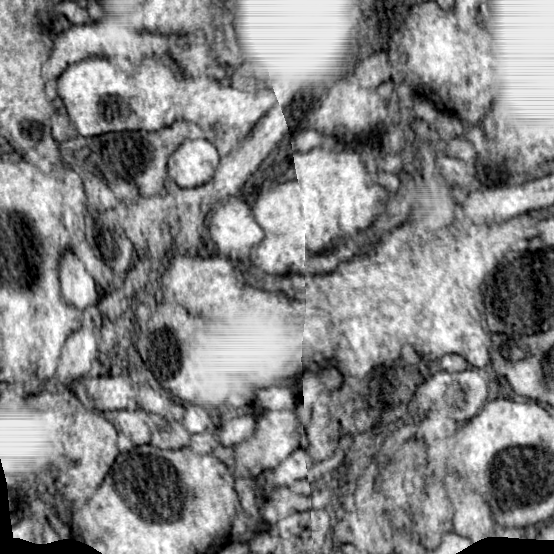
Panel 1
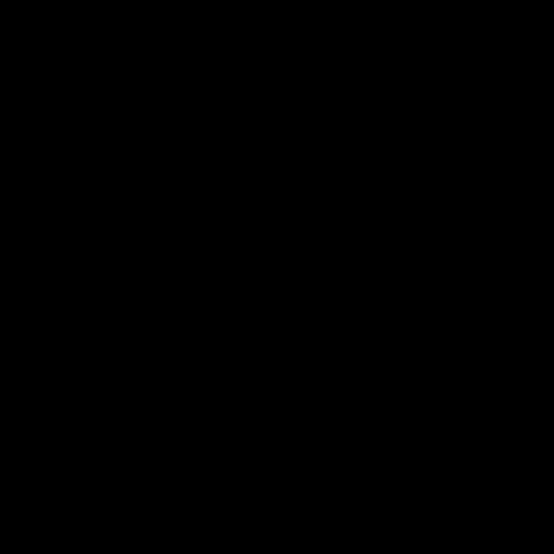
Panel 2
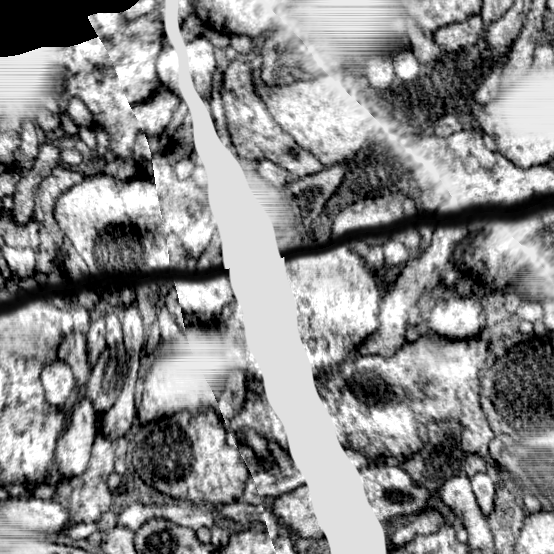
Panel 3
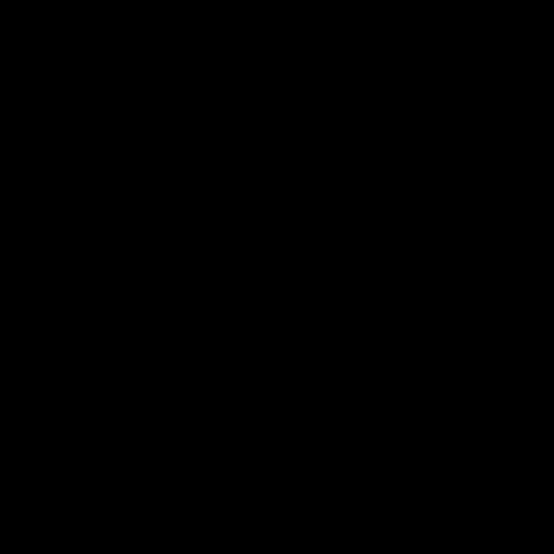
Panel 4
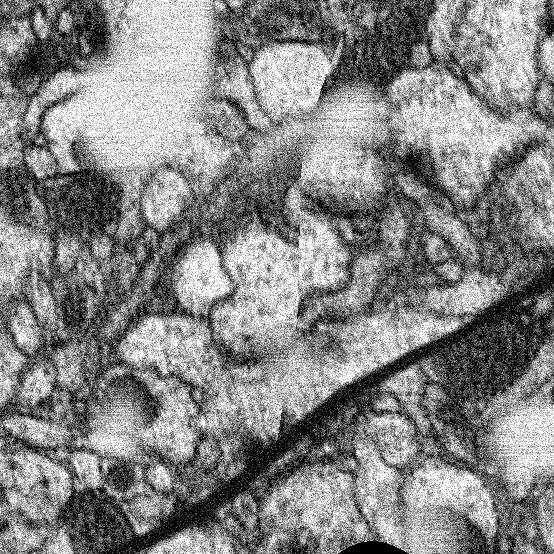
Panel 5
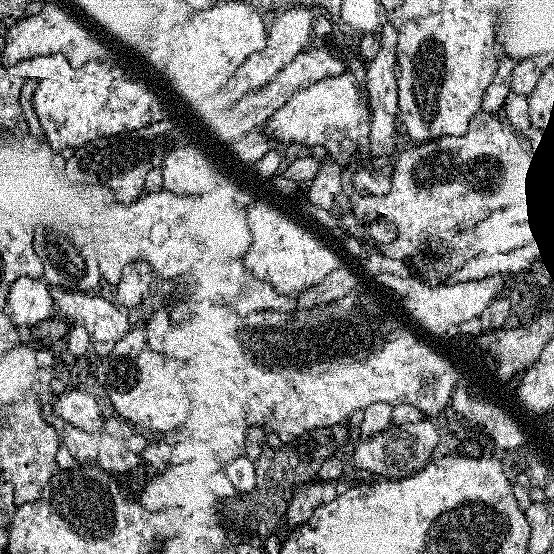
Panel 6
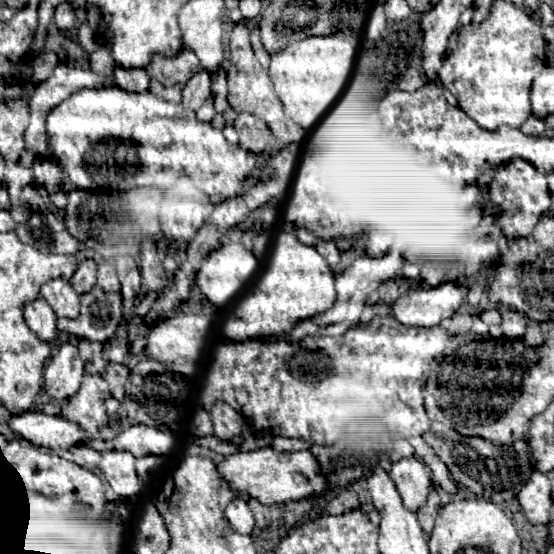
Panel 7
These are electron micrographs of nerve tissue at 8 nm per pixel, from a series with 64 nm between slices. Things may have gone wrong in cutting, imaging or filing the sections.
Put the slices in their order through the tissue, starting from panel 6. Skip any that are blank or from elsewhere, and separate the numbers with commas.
6, 1, 5, 7, 3

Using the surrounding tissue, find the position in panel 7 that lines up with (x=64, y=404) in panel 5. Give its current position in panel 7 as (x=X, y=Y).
(x=92, y=401)

